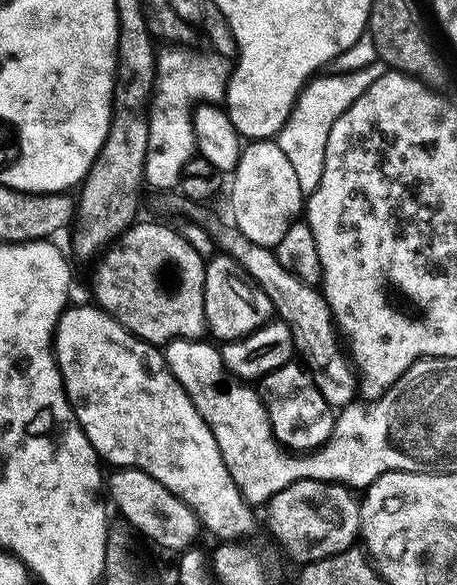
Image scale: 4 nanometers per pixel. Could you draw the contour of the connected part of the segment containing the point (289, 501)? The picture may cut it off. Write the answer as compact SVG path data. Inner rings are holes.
M302 479L290 483L290 487L282 487L269 499L266 506L268 512L268 529L272 537L284 548L284 553L292 561L300 561L301 566L310 564L318 559L326 559L330 555L338 555L342 551L353 548L360 536L360 501L353 490L347 485L337 485L327 481Z

